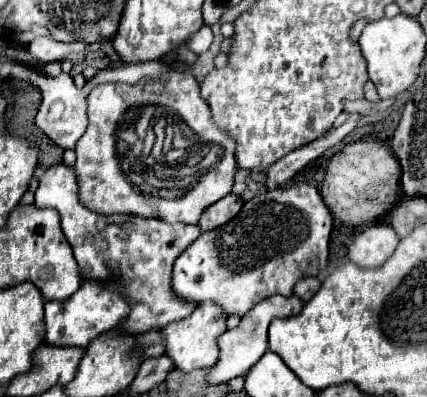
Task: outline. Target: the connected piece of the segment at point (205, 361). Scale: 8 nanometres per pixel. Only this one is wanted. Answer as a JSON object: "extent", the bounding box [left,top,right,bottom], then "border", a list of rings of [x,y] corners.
{"extent":[160,302,226,372],"border":[[[204,302],[188,318],[178,320],[174,324],[168,324],[160,330],[162,340],[164,340],[164,348],[166,348],[166,356],[182,372],[192,372],[192,370],[198,370],[198,368],[214,366],[214,362],[218,360],[216,340],[226,330],[224,322],[226,322],[226,318],[222,318],[222,310],[218,310],[210,302]]]}

